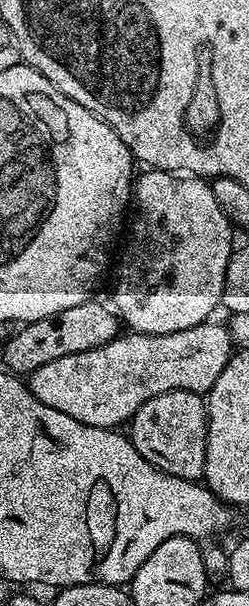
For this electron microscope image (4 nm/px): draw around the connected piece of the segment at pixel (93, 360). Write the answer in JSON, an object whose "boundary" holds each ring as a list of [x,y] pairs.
{"boundary":[[[208,320],[188,330],[168,334],[123,332],[96,350],[61,356],[61,360],[49,360],[49,364],[41,364],[41,368],[29,375],[31,391],[41,404],[49,404],[49,408],[57,408],[57,412],[65,412],[65,416],[73,416],[73,420],[81,420],[81,424],[102,430],[122,427],[122,422],[123,425],[130,423],[145,400],[153,400],[153,396],[161,396],[165,392],[188,390],[206,396],[213,384],[217,384],[217,376],[221,376],[233,353],[230,329],[215,321]]]}

